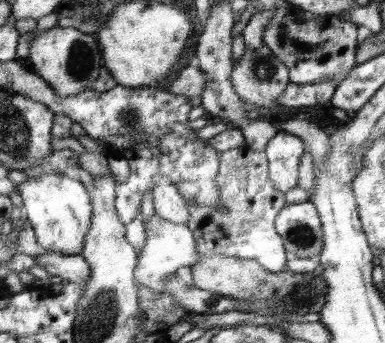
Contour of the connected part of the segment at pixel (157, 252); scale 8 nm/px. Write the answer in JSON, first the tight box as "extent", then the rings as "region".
{"extent":[133,215,202,294],"region":[[[158,215],[150,216],[143,223],[146,232],[146,241],[138,254],[137,264],[133,268],[135,281],[142,286],[152,288],[157,294],[161,294],[163,280],[170,274],[176,274],[180,267],[190,267],[197,262],[202,254],[196,250],[196,240],[192,229],[186,224],[176,224]]]}

